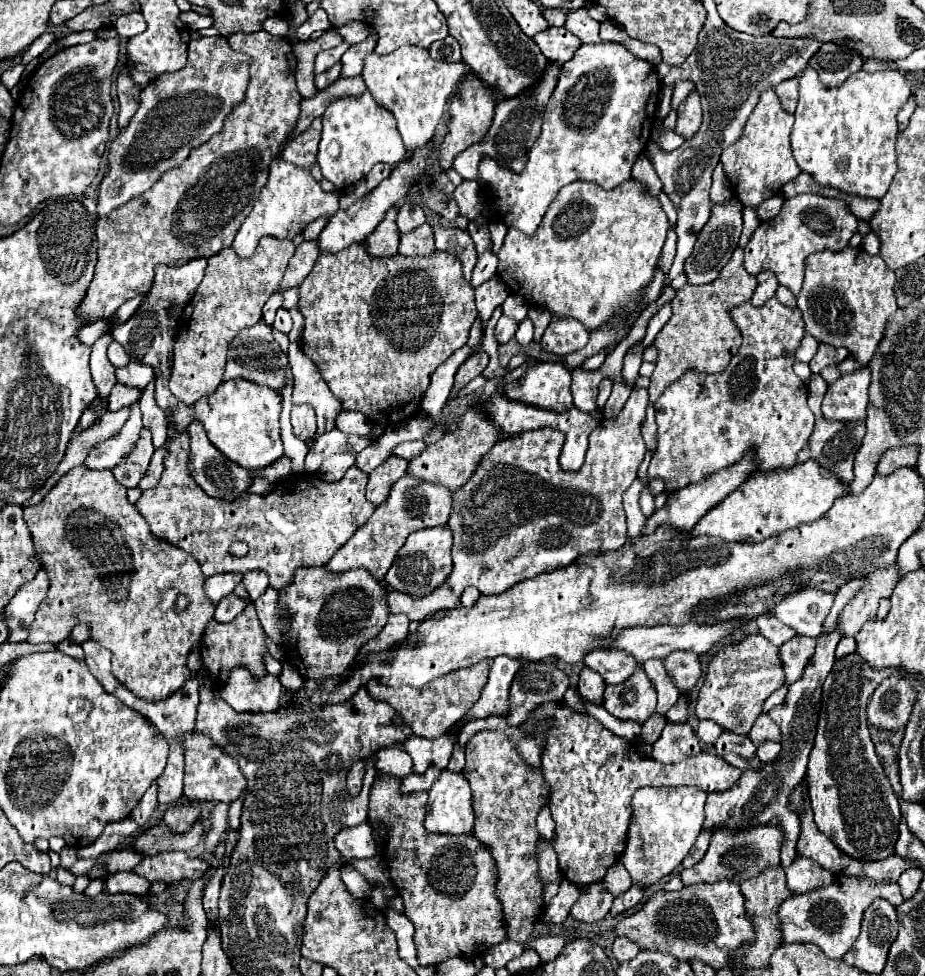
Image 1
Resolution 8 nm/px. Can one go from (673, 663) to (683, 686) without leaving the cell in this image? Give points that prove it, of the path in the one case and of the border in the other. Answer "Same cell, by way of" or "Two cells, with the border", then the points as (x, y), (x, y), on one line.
Same cell, by way of (677, 673)

